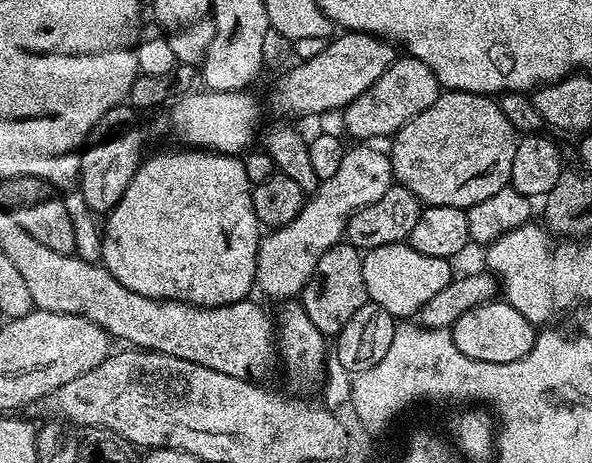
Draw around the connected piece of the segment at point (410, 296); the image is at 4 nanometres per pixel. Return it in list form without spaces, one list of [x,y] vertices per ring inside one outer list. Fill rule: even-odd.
[[[405,242],[383,244],[383,248],[371,248],[364,251],[363,284],[367,284],[369,301],[379,304],[379,308],[387,308],[394,319],[409,320],[420,315],[423,304],[436,296],[442,288],[452,282],[455,271],[452,270],[450,259],[439,256],[423,256],[415,252],[415,248]]]

